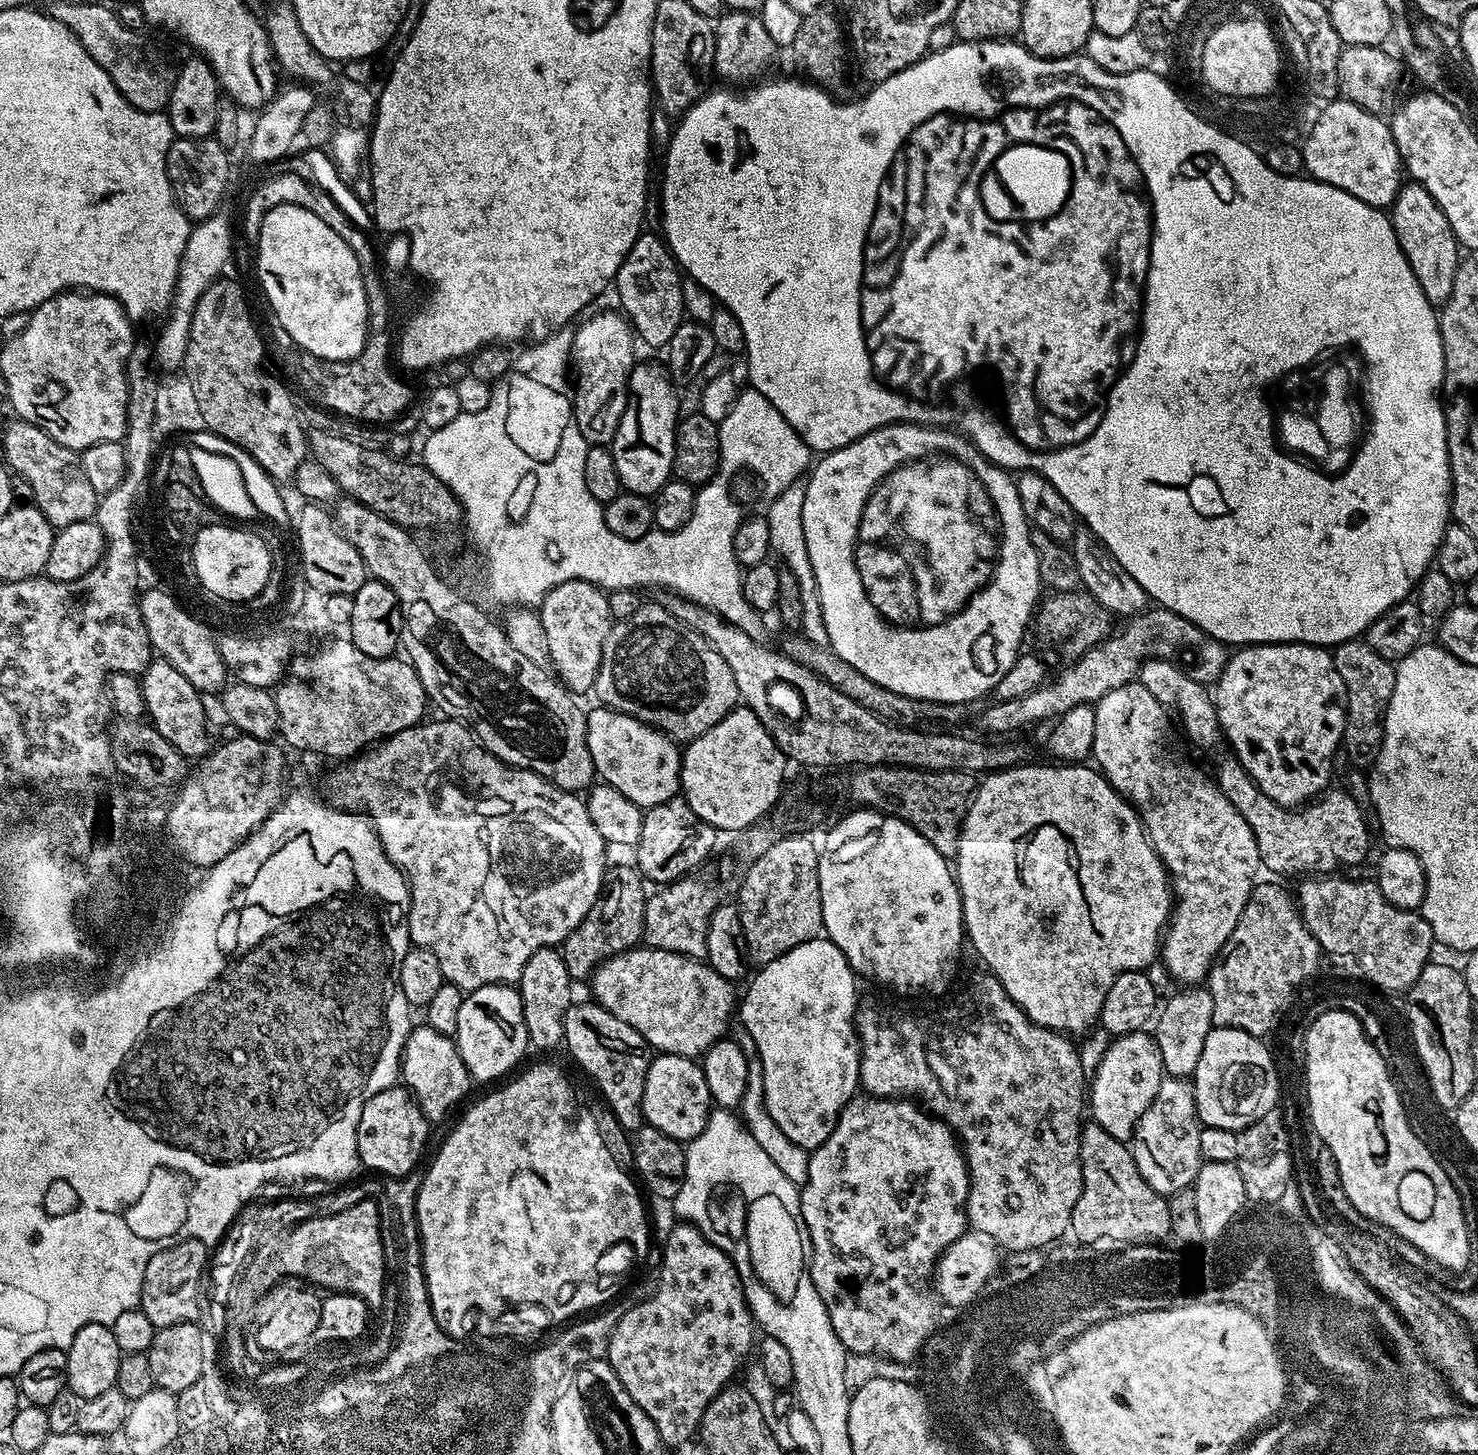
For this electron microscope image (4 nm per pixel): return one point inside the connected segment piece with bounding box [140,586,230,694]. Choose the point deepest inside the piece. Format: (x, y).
(192, 648)

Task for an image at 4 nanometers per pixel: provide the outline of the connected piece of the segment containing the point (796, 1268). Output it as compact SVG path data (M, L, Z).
M762 1198L760 1202L754 1204L752 1214L750 1214L750 1222L746 1224L746 1230L742 1234L742 1238L746 1238L746 1250L748 1250L748 1260L752 1266L752 1258L750 1258L750 1244L752 1244L752 1252L754 1252L754 1260L758 1262L758 1266L764 1270L766 1278L762 1278L762 1284L768 1288L766 1292L770 1292L772 1300L776 1302L776 1306L794 1306L794 1296L796 1296L796 1278L802 1272L802 1248L798 1242L798 1230L794 1230L794 1224L788 1220L786 1212L782 1210L782 1206L772 1198Z

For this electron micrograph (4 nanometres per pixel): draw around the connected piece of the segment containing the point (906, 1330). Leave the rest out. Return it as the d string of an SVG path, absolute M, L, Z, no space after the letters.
M857 1094L849 1100L845 1108L840 1111L838 1122L834 1126L834 1130L830 1134L830 1138L826 1138L826 1142L822 1142L822 1146L818 1146L808 1157L808 1180L800 1188L800 1209L802 1210L802 1218L806 1222L806 1230L808 1237L812 1243L812 1281L818 1290L818 1294L822 1298L822 1302L826 1306L826 1314L830 1314L830 1326L834 1330L834 1334L838 1334L838 1338L842 1342L842 1346L851 1355L866 1355L883 1358L885 1361L897 1360L898 1363L904 1364L907 1360L912 1360L924 1348L924 1343L931 1338L936 1332L936 1323L940 1320L940 1308L942 1309L942 1301L934 1291L933 1276L936 1271L936 1264L944 1255L946 1249L957 1240L960 1235L969 1227L968 1223L968 1163L964 1160L964 1150L960 1147L956 1133L952 1131L952 1127L945 1124L943 1120L936 1119L935 1116L929 1114L919 1103L913 1102L908 1098L885 1098L882 1096L869 1096L867 1094Z

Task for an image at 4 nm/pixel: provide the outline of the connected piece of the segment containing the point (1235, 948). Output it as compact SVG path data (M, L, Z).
M1257 883L1253 887L1251 898L1246 902L1246 910L1242 910L1238 926L1234 926L1234 934L1230 934L1226 946L1222 946L1220 955L1208 974L1206 987L1210 998L1214 998L1213 1025L1217 1028L1237 1028L1250 1034L1269 1028L1271 1018L1281 1000L1287 996L1291 985L1312 972L1316 962L1316 947L1319 945L1300 917L1297 901L1290 892L1276 884Z

